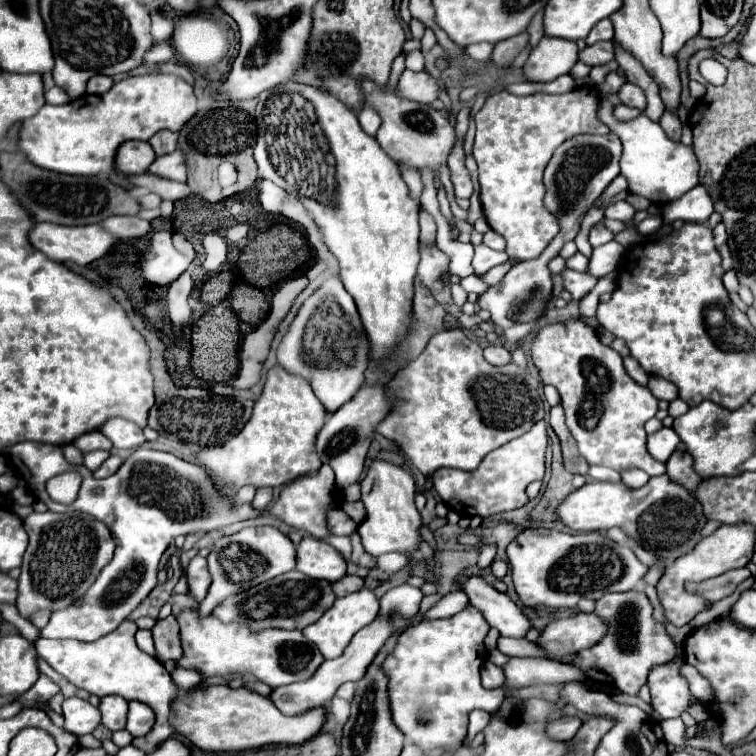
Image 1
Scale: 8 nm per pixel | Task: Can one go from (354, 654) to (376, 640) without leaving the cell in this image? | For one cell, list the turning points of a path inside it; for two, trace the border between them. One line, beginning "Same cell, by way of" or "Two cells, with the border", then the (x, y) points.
Same cell, by way of (366, 649)

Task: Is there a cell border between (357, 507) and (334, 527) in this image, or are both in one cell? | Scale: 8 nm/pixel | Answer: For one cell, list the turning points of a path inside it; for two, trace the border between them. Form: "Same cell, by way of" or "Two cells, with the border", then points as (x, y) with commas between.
Two cells, with the border (341, 507), (343, 512), (358, 525)

